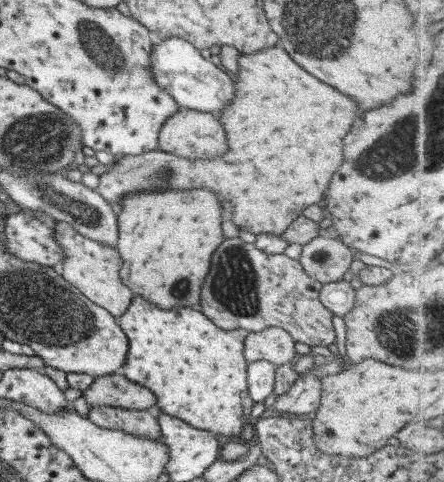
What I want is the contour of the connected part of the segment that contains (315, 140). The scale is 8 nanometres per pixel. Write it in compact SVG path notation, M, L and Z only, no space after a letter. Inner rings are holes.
M279 45L249 54L239 54L236 63L238 67L233 83L233 99L217 115L226 135L228 151L220 157L194 161L159 149L135 156L126 154L115 157L114 164L98 176L95 189L113 207L114 213L117 214L120 209L120 195L126 193L206 187L222 201L232 203L230 221L240 231L249 231L255 236L260 233L280 236L292 220L301 216L305 208L320 201L330 175L338 170L342 161L340 139L344 137L356 115L356 105L352 105L352 101L342 93L336 93L336 89L304 73Z

